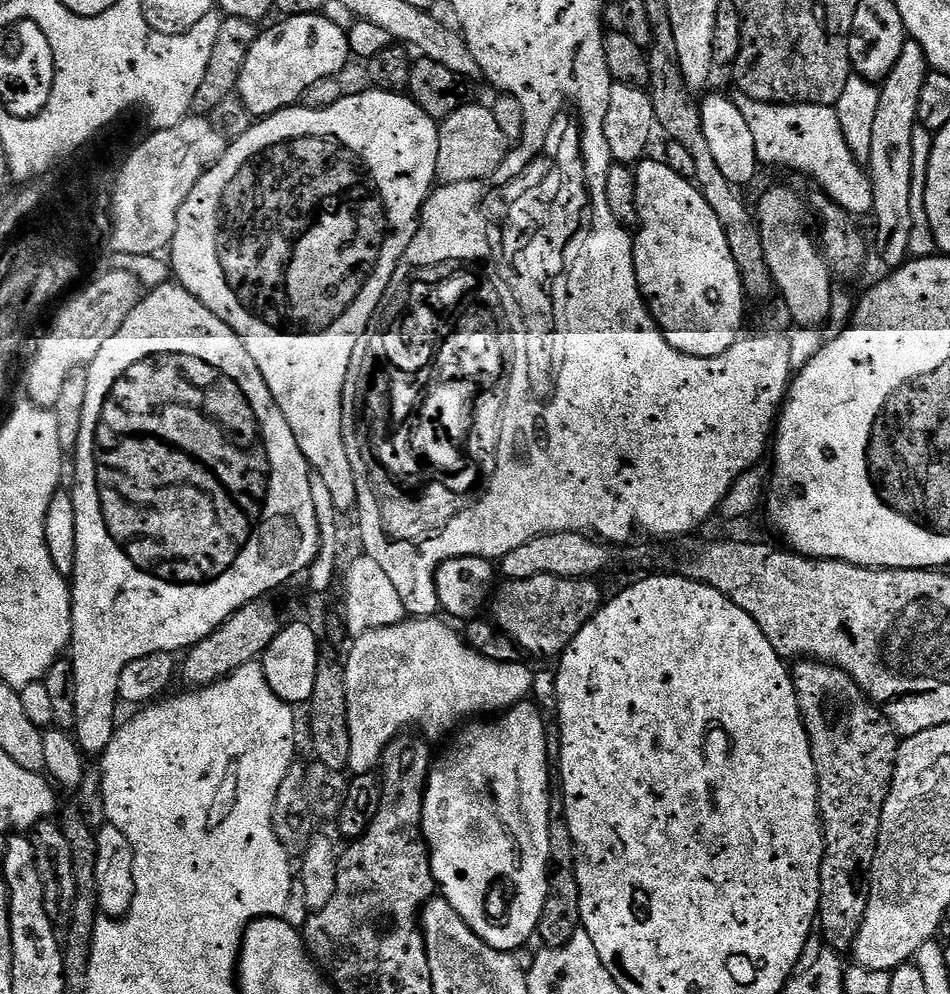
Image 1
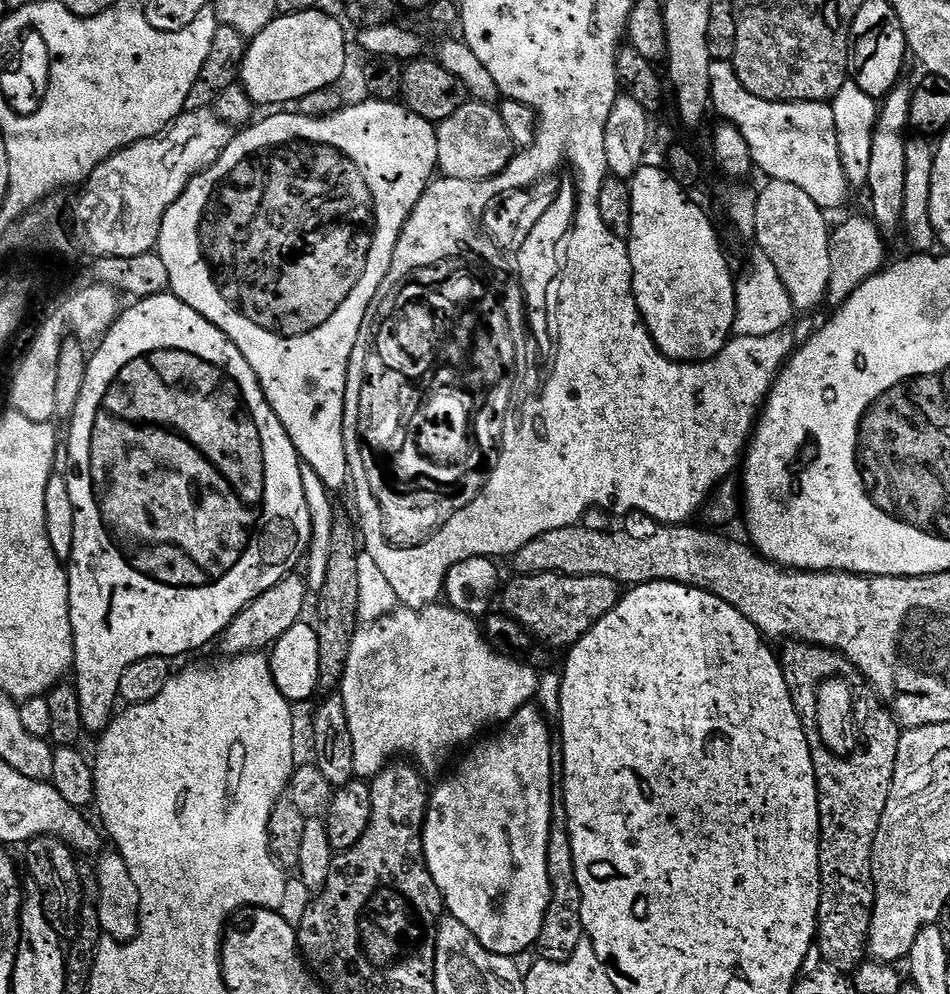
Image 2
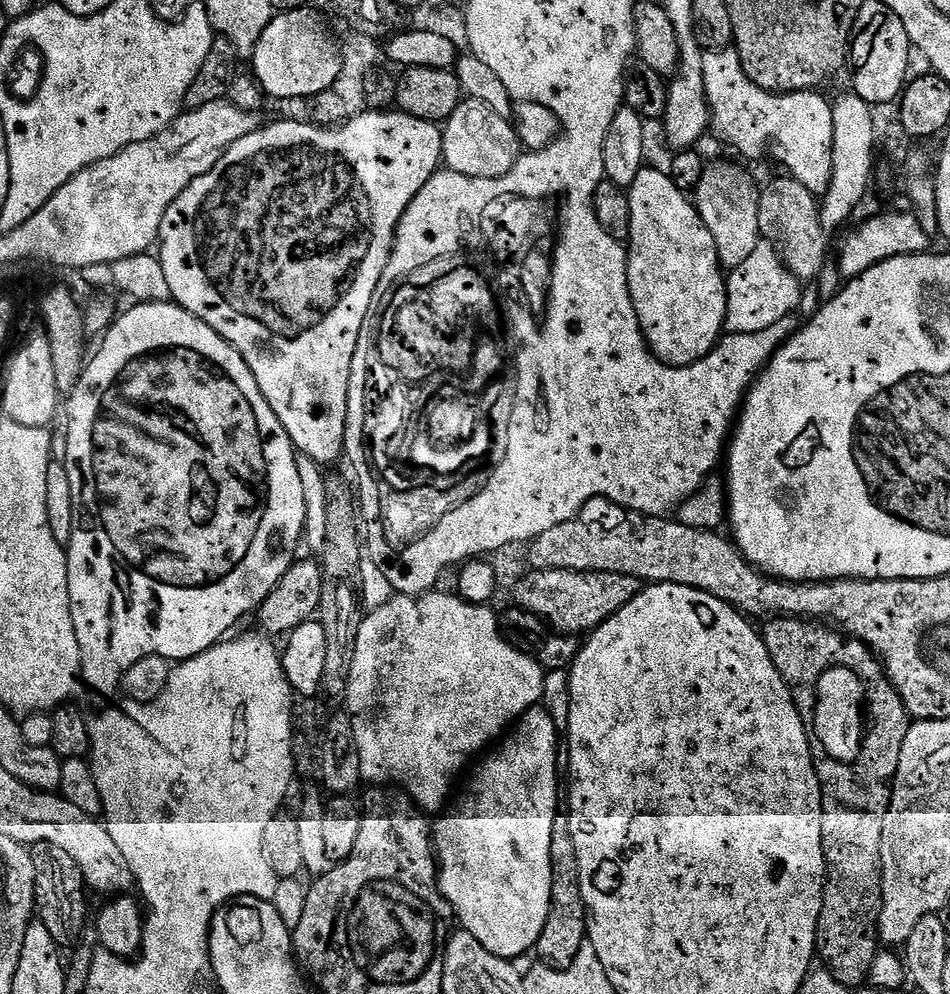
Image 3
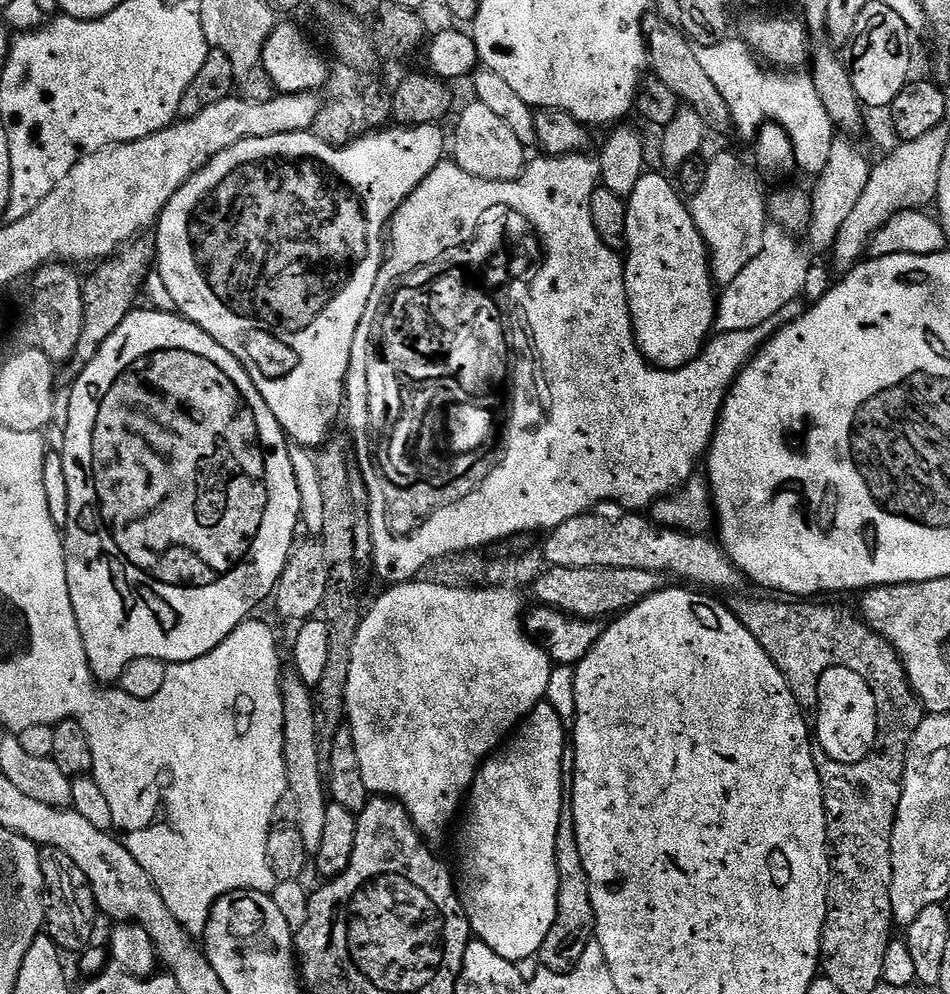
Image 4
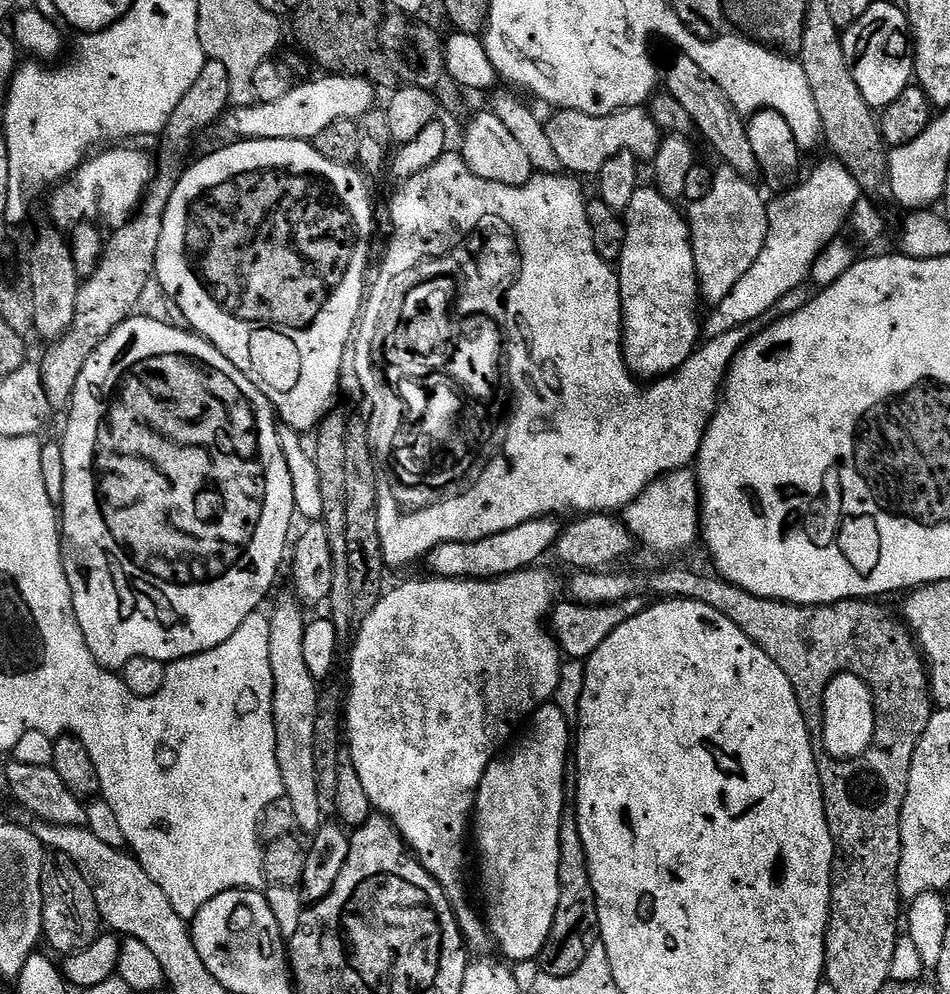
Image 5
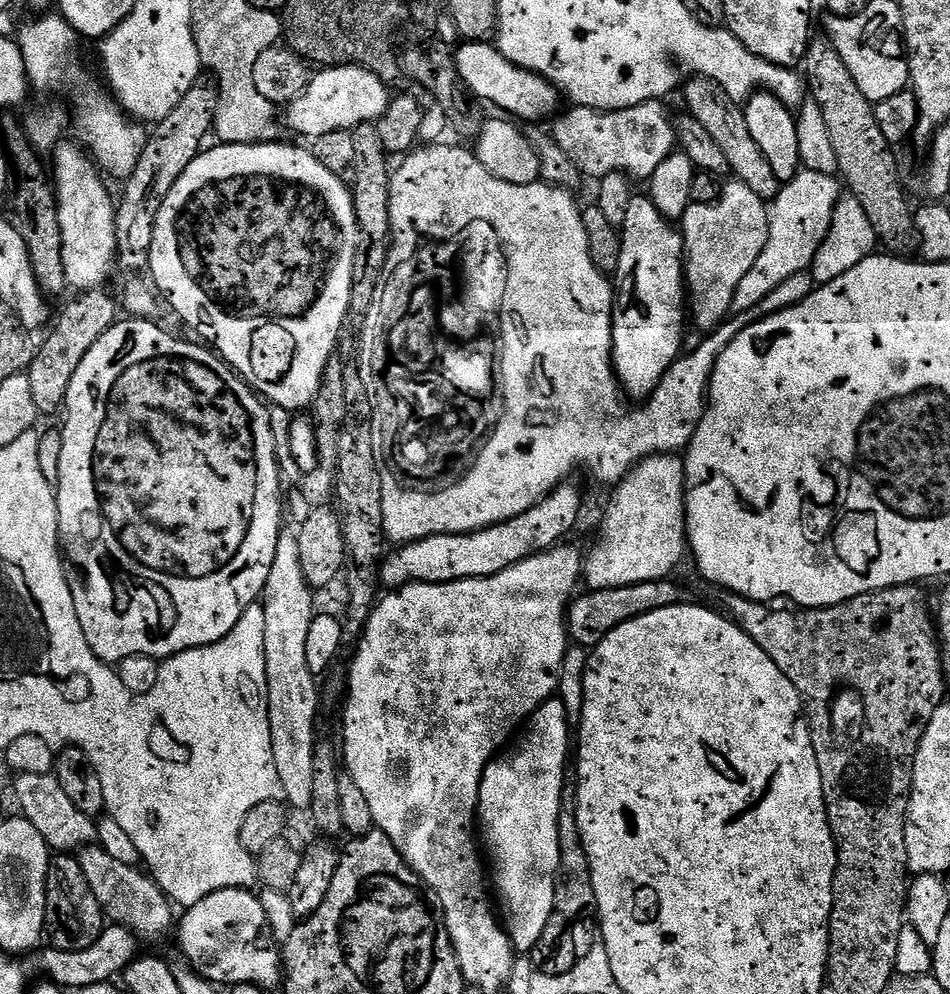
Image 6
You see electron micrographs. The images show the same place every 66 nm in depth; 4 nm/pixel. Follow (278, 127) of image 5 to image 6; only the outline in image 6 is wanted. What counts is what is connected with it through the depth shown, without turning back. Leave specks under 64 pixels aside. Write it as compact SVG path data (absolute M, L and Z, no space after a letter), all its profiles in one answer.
M357 64L324 66L311 77L308 89L292 104L287 105L288 124L300 136L315 138L322 134L334 134L375 122L388 109L390 89L370 70Z

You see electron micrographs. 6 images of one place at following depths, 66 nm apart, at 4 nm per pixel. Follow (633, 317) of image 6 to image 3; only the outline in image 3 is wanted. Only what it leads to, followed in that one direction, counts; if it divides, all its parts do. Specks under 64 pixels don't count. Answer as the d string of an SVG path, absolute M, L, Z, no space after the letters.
M645 166L641 168L638 178L634 178L632 187L627 189L628 201L630 202L630 234L626 241L628 250L628 289L630 298L634 302L634 310L638 314L640 329L644 332L644 341L647 342L648 348L664 364L672 368L685 368L691 364L696 364L702 358L706 358L712 353L713 348L720 343L725 335L725 322L727 316L727 286L726 272L718 258L718 246L714 246L714 237L710 230L702 222L698 214L695 203L678 186L674 186L671 175L667 171L659 172L656 168Z

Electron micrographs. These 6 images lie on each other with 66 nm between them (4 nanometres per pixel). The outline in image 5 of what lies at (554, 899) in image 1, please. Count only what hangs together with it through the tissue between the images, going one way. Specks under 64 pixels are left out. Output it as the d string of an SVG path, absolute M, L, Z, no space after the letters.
M565 810L560 819L560 861L558 862L558 910L554 914L554 926L550 930L550 938L542 946L539 963L552 964L564 952L564 943L575 932L583 928L593 927L596 918L596 895L590 882L586 850L582 846L582 834L578 830L575 811Z

